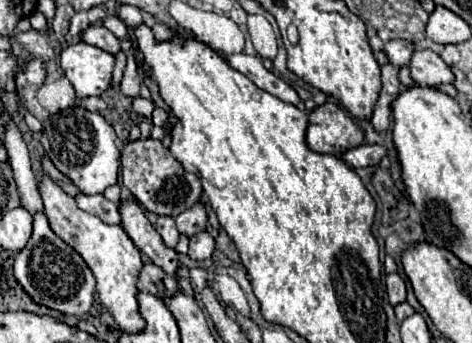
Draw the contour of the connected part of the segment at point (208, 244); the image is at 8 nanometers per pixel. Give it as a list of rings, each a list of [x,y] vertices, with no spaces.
[[[203,230],[203,232],[197,232],[195,236],[191,236],[191,244],[189,244],[189,258],[193,260],[205,260],[213,254],[215,250],[215,238]]]

